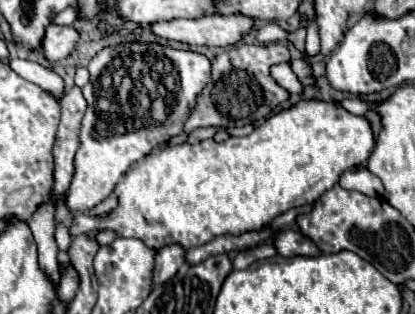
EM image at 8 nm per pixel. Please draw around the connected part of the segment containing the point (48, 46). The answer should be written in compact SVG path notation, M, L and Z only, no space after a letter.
M48 25L46 33L42 37L42 45L40 45L40 53L46 61L50 63L58 63L62 59L66 59L76 45L78 33L72 27L58 27L58 25Z

